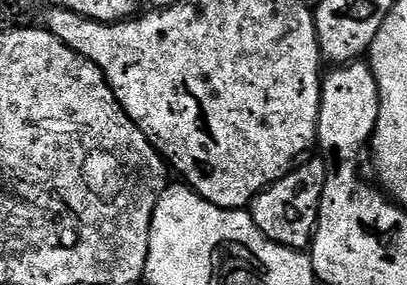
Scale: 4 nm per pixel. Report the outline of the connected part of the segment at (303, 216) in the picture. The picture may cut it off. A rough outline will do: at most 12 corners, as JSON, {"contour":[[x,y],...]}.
{"contour":[[302,160],[247,209],[267,239],[308,250],[325,186]]}

